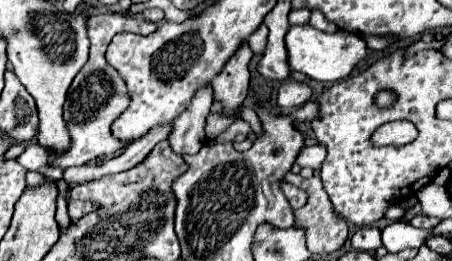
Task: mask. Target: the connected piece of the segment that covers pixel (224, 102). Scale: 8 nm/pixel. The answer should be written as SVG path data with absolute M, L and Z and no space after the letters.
M247 42L233 54L233 58L223 66L221 74L211 82L213 84L213 102L221 102L223 116L235 116L249 92L249 60L251 50Z

